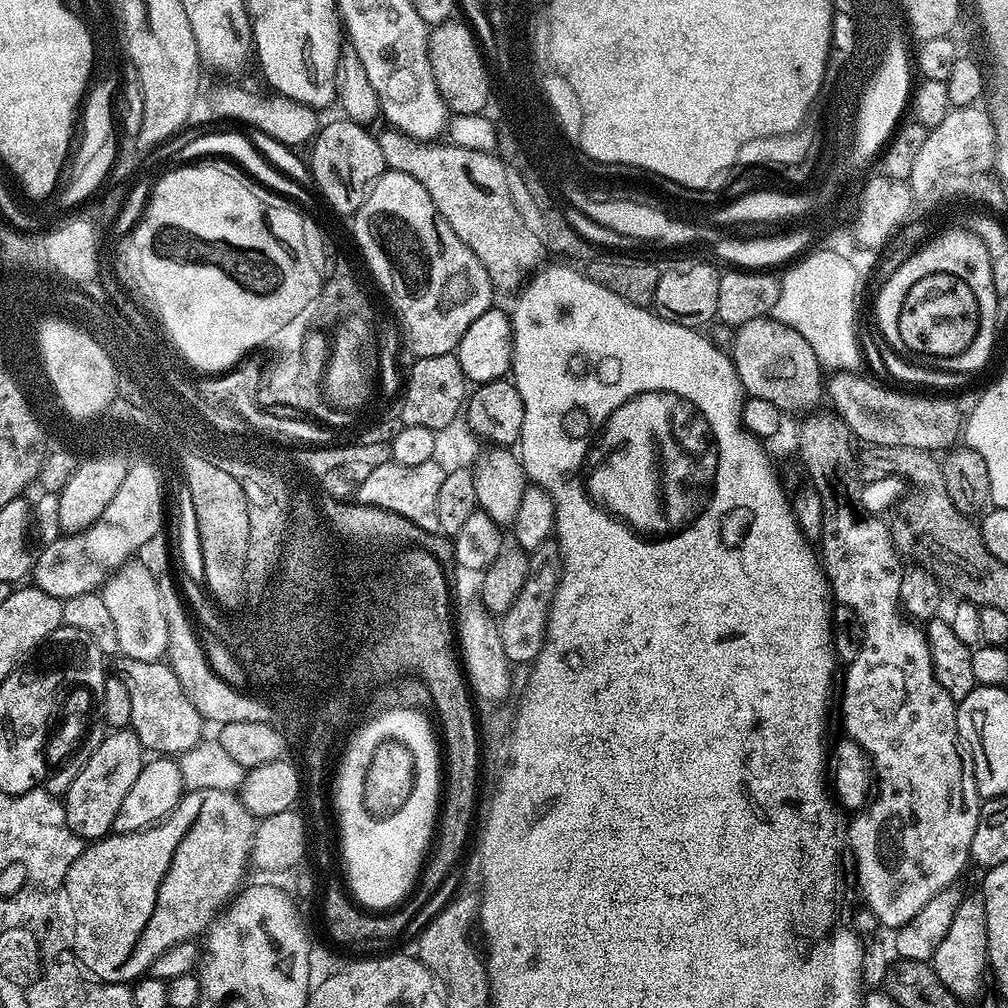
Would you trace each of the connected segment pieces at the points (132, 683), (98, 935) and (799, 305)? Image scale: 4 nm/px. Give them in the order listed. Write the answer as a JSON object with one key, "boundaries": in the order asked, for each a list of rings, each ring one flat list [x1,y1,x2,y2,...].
{"boundaries":[[[127,658,119,662,118,675,126,682,126,690,130,690,130,727,138,734,145,750,152,754,183,754,201,743,206,721,194,702,186,698,186,690,182,690,174,670,167,663]],[[185,791,178,806,160,823,153,824,151,828,143,828,140,832,109,834,89,843,70,866,62,889,63,895,68,895,68,904,76,919,72,936,70,932,70,947,80,967,89,977,108,982,111,972,118,970,122,962,130,958,142,930,146,930,146,922,150,922,150,914,158,898,158,886,162,886,162,878,170,870,174,850,178,850,182,838,186,838,190,826,198,816,198,810,202,810,205,798,206,791]],[[827,250,811,252,801,255,787,269,789,272,779,277,778,302,774,302,770,316,802,334,825,369,859,369,860,340,856,337,858,312,850,304,850,290,857,275,837,254]]]}

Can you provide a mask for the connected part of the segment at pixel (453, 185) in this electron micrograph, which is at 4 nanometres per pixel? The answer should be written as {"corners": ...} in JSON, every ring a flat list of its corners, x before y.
{"corners":[[391,126,385,129,376,136,378,146,382,146,385,165,393,172,405,172,418,178,418,182,426,186,430,198,434,198,434,206,438,206,438,214,450,222,450,230,454,230,454,234,474,250,482,266,486,266,493,289,519,289,537,267,536,259,542,256,542,249,539,235,526,226,524,213,516,205,508,184,509,169,499,156,491,151,479,152,476,148,459,148,456,144,421,142]]}

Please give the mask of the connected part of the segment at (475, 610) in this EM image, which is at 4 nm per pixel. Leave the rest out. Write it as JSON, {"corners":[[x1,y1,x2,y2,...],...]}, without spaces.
{"corners":[[457,567,452,574,454,595,454,618,456,621,456,640,460,653,462,670,468,681,469,689,479,700,502,702,512,690,512,663,506,658,497,621,484,609,481,602,484,573]]}

